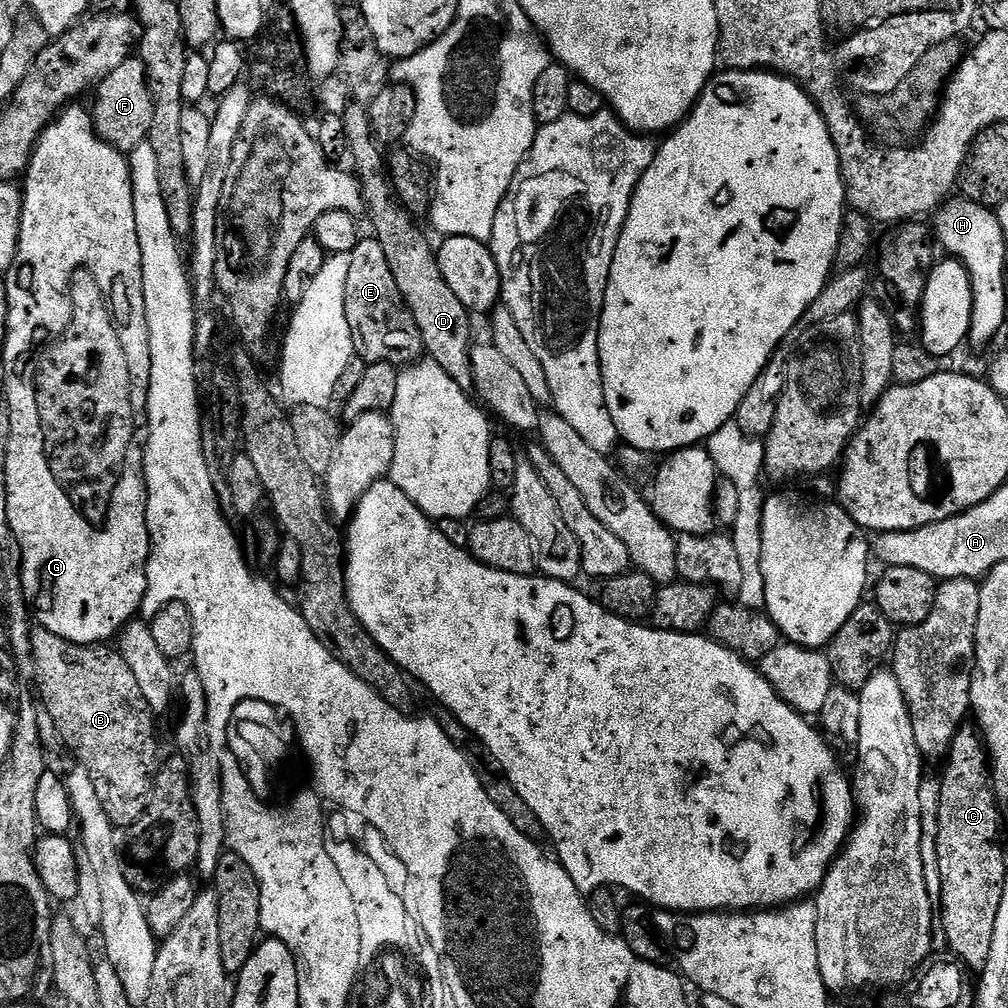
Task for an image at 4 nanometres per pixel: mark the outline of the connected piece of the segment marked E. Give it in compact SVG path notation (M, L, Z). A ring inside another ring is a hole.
M362 238L347 255L350 270L346 273L346 319L350 333L353 335L353 350L365 365L386 362L397 366L417 363L425 355L424 343L418 334L418 326L414 326L414 318L402 298L398 294L398 282L394 282L394 274L386 262L386 253L374 238Z

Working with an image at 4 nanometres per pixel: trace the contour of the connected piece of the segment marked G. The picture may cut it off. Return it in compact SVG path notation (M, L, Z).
M69 106L49 124L47 130L40 136L36 149L32 151L32 160L28 170L22 177L22 195L24 209L20 219L20 242L16 251L16 262L6 273L8 285L8 337L2 346L4 352L4 396L8 399L6 411L8 414L8 453L6 454L6 510L8 511L8 526L11 535L16 535L20 543L20 569L18 575L24 587L24 597L28 603L35 623L41 628L58 634L58 638L66 638L75 644L104 644L111 638L119 637L124 627L137 615L139 608L145 607L146 570L148 569L148 551L151 548L150 529L146 518L148 491L144 481L144 444L148 440L148 383L150 382L150 338L146 322L146 298L144 297L144 279L142 278L142 250L138 246L138 226L134 222L134 190L132 189L132 170L130 160L125 153L120 152L100 135L91 111L80 106Z

